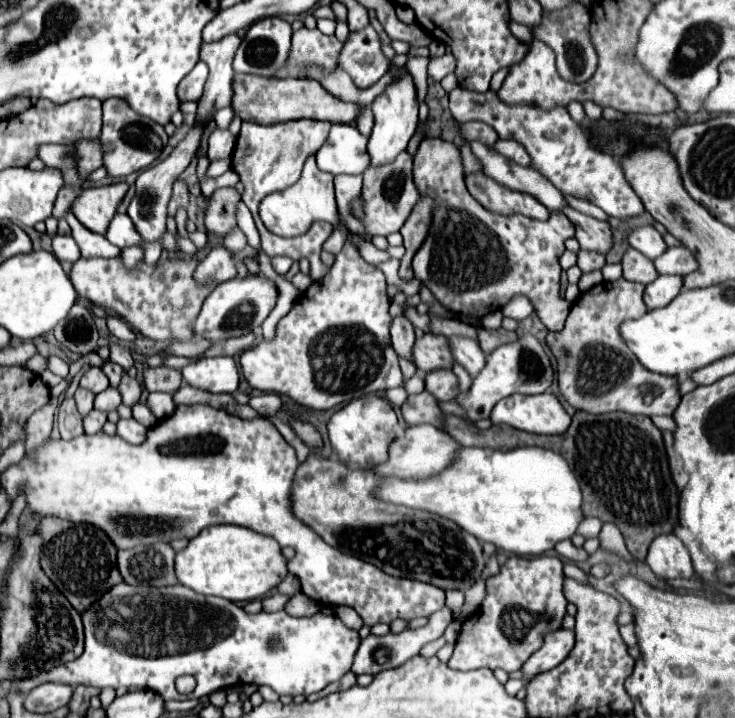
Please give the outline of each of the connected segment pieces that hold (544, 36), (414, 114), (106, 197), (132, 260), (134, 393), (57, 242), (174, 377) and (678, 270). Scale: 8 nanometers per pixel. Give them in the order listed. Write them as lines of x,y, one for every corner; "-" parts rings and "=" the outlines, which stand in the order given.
576,2
576,4
570,4
568,8
562,8
560,12
544,12
542,24
532,30
536,40
546,42
556,52
556,68
564,80
586,82
596,72
598,56
590,40
588,26
590,26
590,10
584,4
=
402,70
394,82
390,82
382,94
378,94
372,102
374,112
374,128
368,140
368,152
372,156
372,164
386,164
406,150
416,126
418,126
418,98
416,86
408,70
=
126,182
100,186
100,188
86,188
82,194
74,200
72,210
76,218
92,232
106,234
110,220
116,214
118,204
122,202
124,194
128,192
=
130,246
130,248
124,248
120,256
128,268
134,268
134,264
138,264
138,260
142,260
142,250
138,246
=
124,372
118,390
120,390
120,394
122,394
122,402
128,404
128,406
134,406
134,404
138,402
138,398
140,398
142,386
138,384
136,378
132,378
132,376
128,376
128,372
=
56,236
56,238
52,240
52,248
54,248
54,256
56,256
58,260
64,260
64,262
74,264
74,262
80,258
78,244
74,242
72,236
=
164,366
158,368
148,368
142,372
144,378
144,388
148,392
168,392
174,394
182,386
182,374
178,370
170,370
=
680,246
680,248
668,248
660,258
654,260
654,266
660,274
688,276
698,268
698,260
688,248

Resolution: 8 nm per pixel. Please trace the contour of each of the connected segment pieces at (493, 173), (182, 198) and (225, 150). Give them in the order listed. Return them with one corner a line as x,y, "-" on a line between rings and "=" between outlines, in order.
470,142
470,146
472,152
480,158
484,174
494,178
498,184
516,192
532,194
550,212
564,212
564,208
568,208
568,202
564,200
560,190
554,188
540,172
526,166
518,166
516,162
504,160
502,156
496,156
496,152
492,152
486,144
=
178,180
178,182
174,184
174,194
172,194
168,212
174,216
180,206
188,206
188,188
186,188
186,184
184,184
182,180
=
216,128
208,138
208,158
210,160
230,158
234,152
234,142
236,142
236,138
228,130

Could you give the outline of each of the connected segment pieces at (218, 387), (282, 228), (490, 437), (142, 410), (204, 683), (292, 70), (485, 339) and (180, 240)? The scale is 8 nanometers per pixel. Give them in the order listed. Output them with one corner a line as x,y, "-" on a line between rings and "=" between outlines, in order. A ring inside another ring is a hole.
228,356
222,358
202,358
186,366
186,382
194,388
208,392
234,392
238,388
238,368
=
310,154
304,162
304,168
302,168
302,176
300,180
282,190
282,192
272,192
270,196
266,196
260,204
260,218
262,222
266,224
266,228
278,236
300,236
304,234
312,222
316,220
324,220
324,222
330,222
332,226
338,224
338,216
336,216
336,200
334,200
334,184
332,184
332,178
330,174
318,170
316,166
316,158
314,154
=
576,412
574,424
566,432
566,436
536,436
504,424
490,426
488,430
478,430
474,426
468,426
458,416
444,416
444,418
446,418
446,432
452,438
456,438
462,446
482,446
482,448
494,448
494,450
512,450
518,446
542,446
562,454
568,460
576,478
580,480
582,514
594,516
602,522
614,522
624,536
626,548
636,560
644,560
650,542
660,534
672,534
678,524
678,488
670,476
662,432
652,424
648,416
632,416
624,412
594,416
588,412
=
140,402
132,408
132,416
134,416
140,424
144,424
146,428
152,428
152,426
156,424
156,416
148,410
148,406
144,406
144,404
140,404
=
120,582
112,586
96,604
84,610
82,614
84,632
86,632
86,648
80,658
74,662
58,664
50,670
42,670
38,676
28,676
16,682
14,690
20,694
28,694
32,688
44,682
60,682
68,686
112,686
112,688
142,688
154,690
164,700
186,700
200,698
220,688
232,688
234,684
268,684
278,694
302,694
308,696
312,692
320,692
330,682
338,682
350,668
354,654
360,646
360,634
348,626
338,616
326,616
322,612
308,618
294,618
280,612
258,612
246,614
240,606
230,600
216,596
202,596
182,584
156,588
150,584
128,586
-
192,674
196,678
196,688
192,694
180,694
174,686
178,676
=
300,28
292,34
292,48
288,64
284,64
274,76
276,78
306,78
310,66
320,66
324,72
338,68
338,56
342,42
336,36
326,36
318,28
=
478,328
478,344
482,348
482,352
488,356
492,354
498,346
502,344
508,344
508,342
514,342
518,338
516,332
508,332
504,328
498,328
498,330
488,330
488,328
=
176,232
176,244
178,244
178,250
180,250
182,254
186,254
186,256
196,256
196,246
192,244
192,240
180,236
178,232

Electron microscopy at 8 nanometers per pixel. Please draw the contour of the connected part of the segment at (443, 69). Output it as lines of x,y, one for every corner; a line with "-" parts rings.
444,54
442,58
436,58
436,60
430,60
428,64
428,76
434,78
434,80
442,80
446,74
454,72
456,70
456,58
452,54

